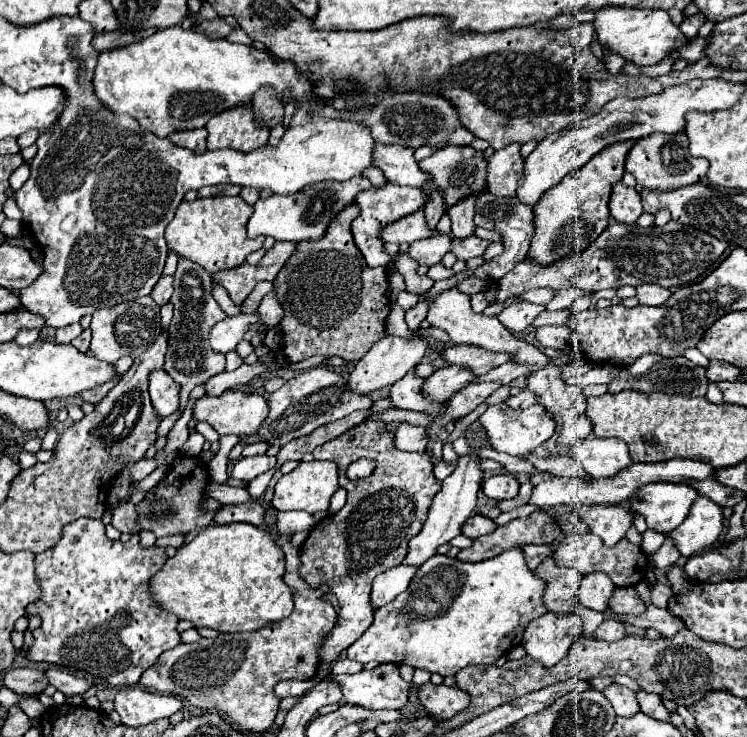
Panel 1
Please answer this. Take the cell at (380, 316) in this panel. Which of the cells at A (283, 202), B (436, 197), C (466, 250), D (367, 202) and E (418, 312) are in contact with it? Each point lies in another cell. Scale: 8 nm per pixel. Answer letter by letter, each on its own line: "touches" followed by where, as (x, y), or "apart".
A: touches (327, 227)
B: apart
C: apart
D: touches (355, 241)
E: apart

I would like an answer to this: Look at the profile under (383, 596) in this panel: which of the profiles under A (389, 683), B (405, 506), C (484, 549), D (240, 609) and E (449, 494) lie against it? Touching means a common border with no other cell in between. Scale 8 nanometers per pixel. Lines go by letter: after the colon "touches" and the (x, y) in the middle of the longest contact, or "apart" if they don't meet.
A: apart
B: touches (373, 581)
C: apart
D: apart
E: touches (410, 564)

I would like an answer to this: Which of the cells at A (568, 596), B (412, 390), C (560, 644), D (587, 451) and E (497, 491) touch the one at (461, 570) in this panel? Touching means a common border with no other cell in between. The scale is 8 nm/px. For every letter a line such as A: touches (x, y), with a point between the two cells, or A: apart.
A: touches (543, 590)
B: apart
C: touches (528, 624)
D: apart
E: apart

